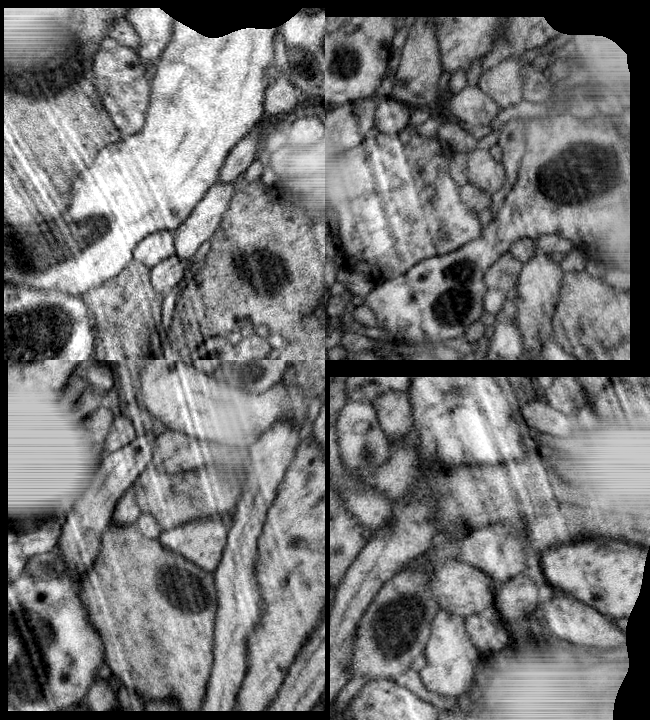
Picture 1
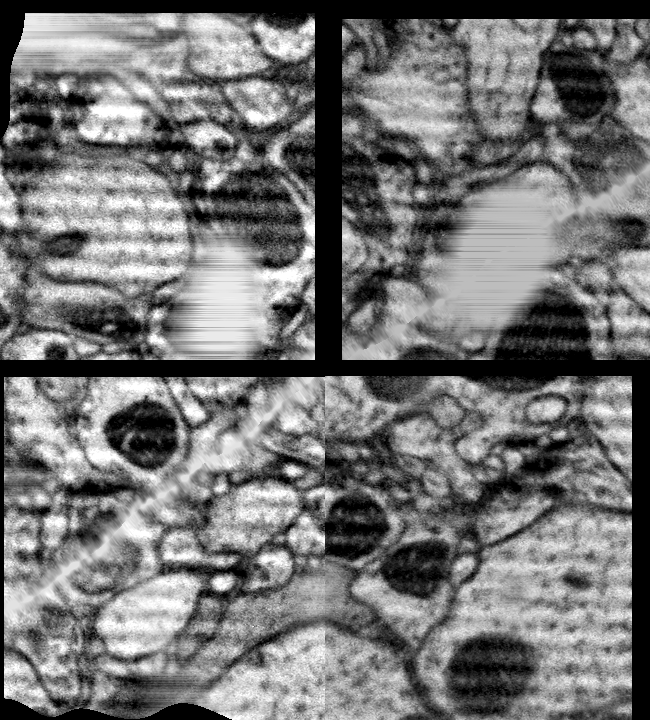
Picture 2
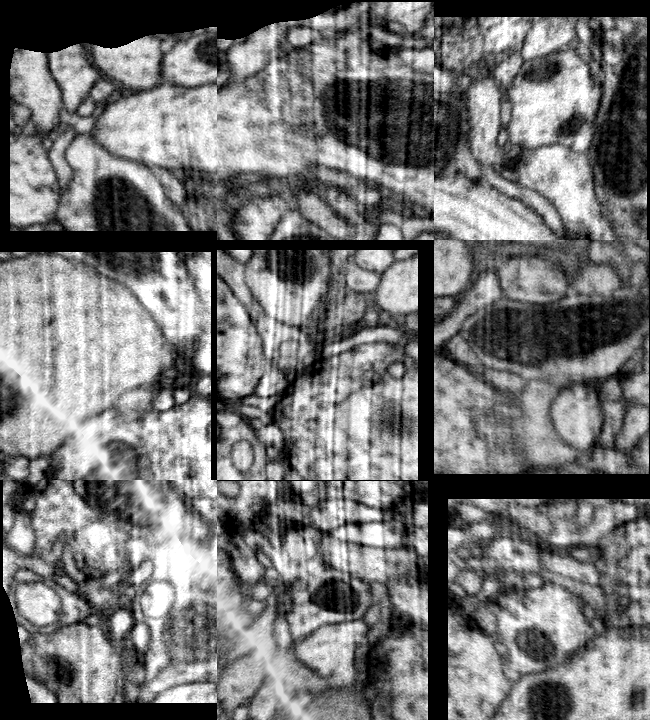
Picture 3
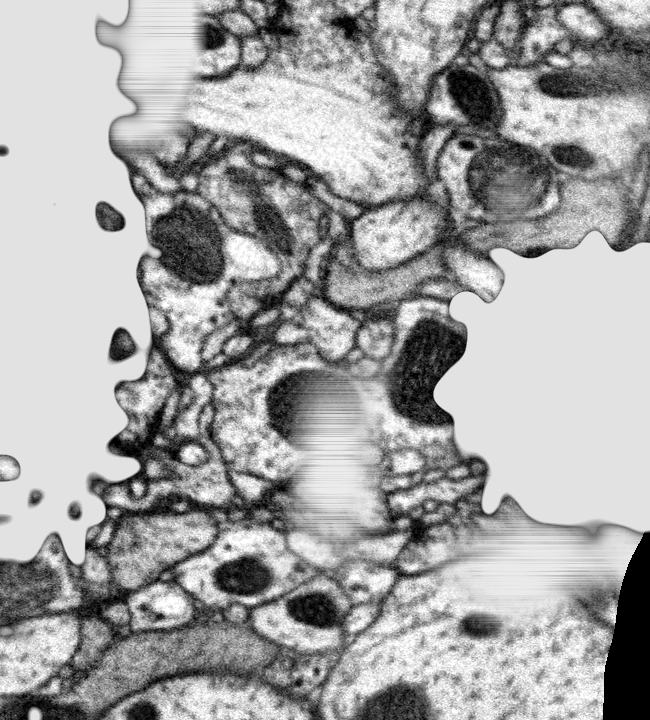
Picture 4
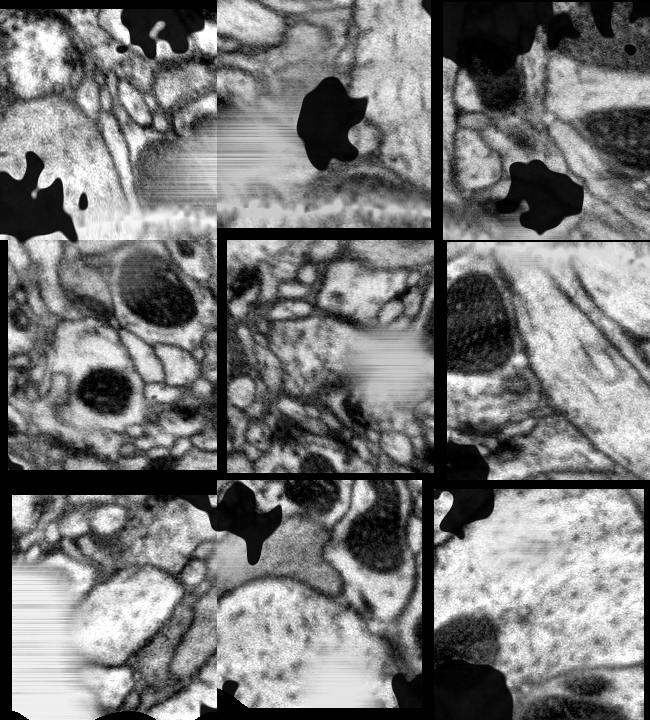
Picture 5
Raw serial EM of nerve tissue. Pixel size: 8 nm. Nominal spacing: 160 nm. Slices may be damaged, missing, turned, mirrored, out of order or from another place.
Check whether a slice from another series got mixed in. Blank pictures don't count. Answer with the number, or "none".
1

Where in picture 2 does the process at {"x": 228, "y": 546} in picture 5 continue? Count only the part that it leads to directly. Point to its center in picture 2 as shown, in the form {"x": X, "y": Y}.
{"x": 143, "y": 708}

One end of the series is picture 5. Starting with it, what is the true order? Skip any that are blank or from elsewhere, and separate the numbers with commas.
5, 2, 4, 3

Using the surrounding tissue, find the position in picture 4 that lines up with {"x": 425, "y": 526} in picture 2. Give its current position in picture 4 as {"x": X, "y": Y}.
{"x": 342, "y": 561}

